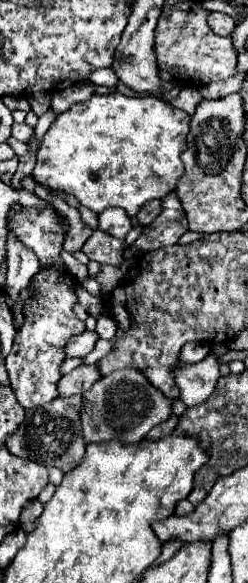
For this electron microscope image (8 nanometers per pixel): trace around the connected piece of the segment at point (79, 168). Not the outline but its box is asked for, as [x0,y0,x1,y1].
[32,91,190,217]

